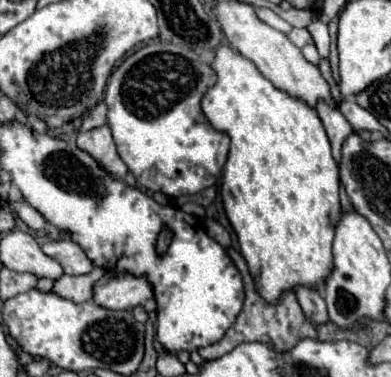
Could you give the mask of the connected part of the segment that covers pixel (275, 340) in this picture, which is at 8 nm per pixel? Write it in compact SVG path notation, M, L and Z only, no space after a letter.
M232 247L228 249L228 253L230 253L234 265L238 267L238 271L242 273L246 299L244 299L244 307L242 307L240 315L236 317L234 325L226 331L226 335L224 335L218 343L214 343L214 345L210 345L210 347L202 347L202 349L198 351L204 361L218 359L218 357L230 353L230 351L232 351L234 347L238 347L240 343L254 343L254 341L258 341L258 343L268 343L268 345L274 347L274 351L284 353L284 351L290 351L290 349L292 349L298 341L302 341L302 339L316 339L316 329L314 329L312 323L306 319L306 315L304 315L304 311L302 311L302 307L300 307L300 303L298 303L298 299L296 299L296 295L294 295L292 291L286 291L286 293L282 295L282 299L280 299L278 305L268 305L268 303L256 293L256 289L254 289L254 283L252 283L252 277L250 277L250 273L248 273L248 267L246 267L244 257L242 257L238 251L232 251Z

